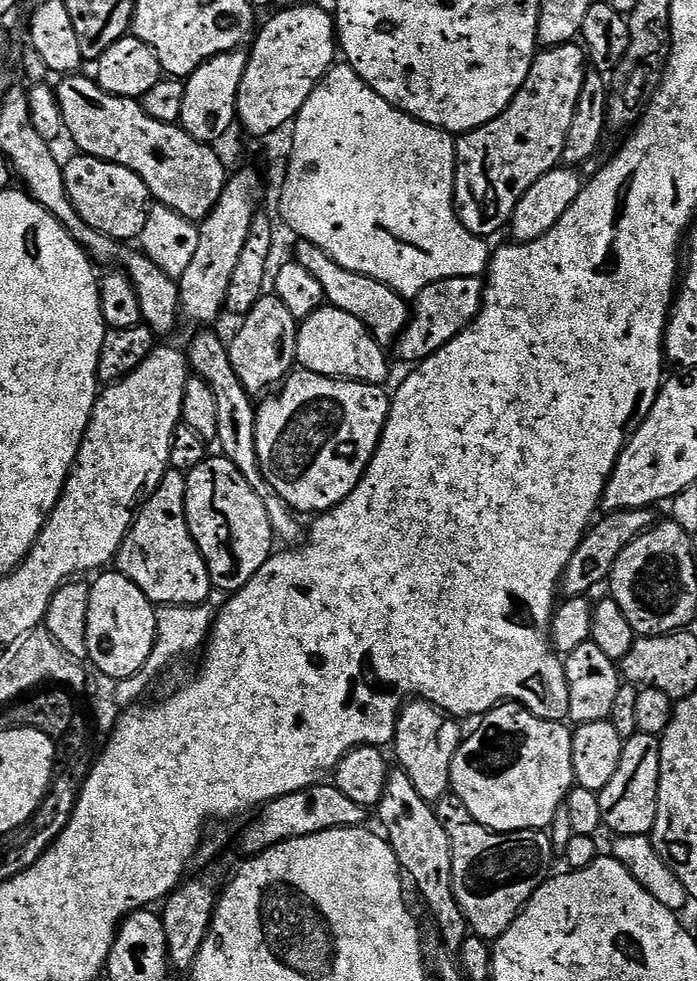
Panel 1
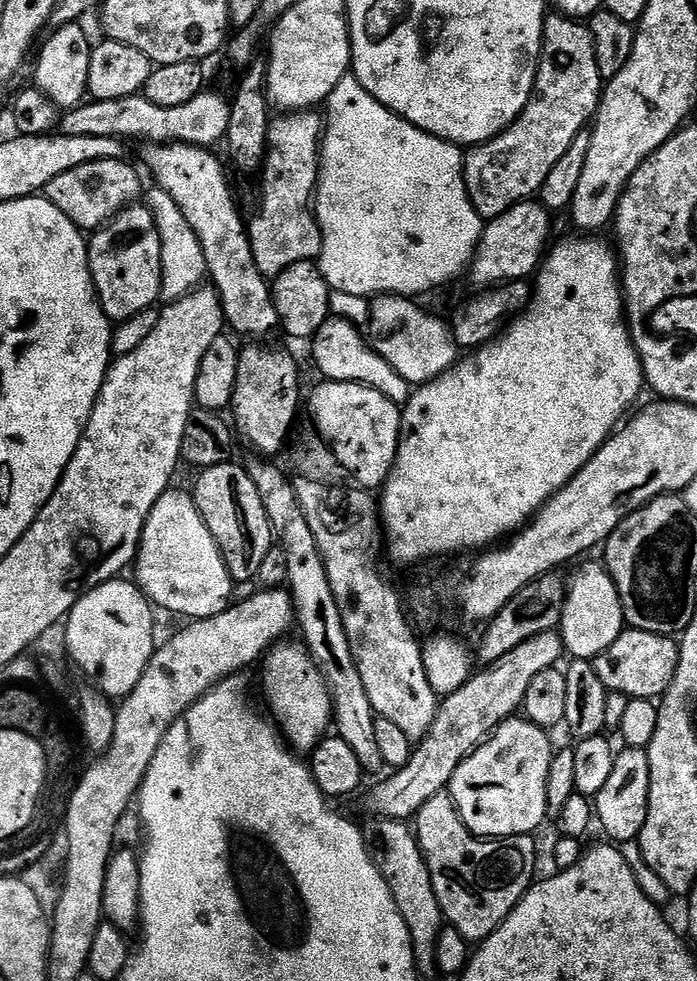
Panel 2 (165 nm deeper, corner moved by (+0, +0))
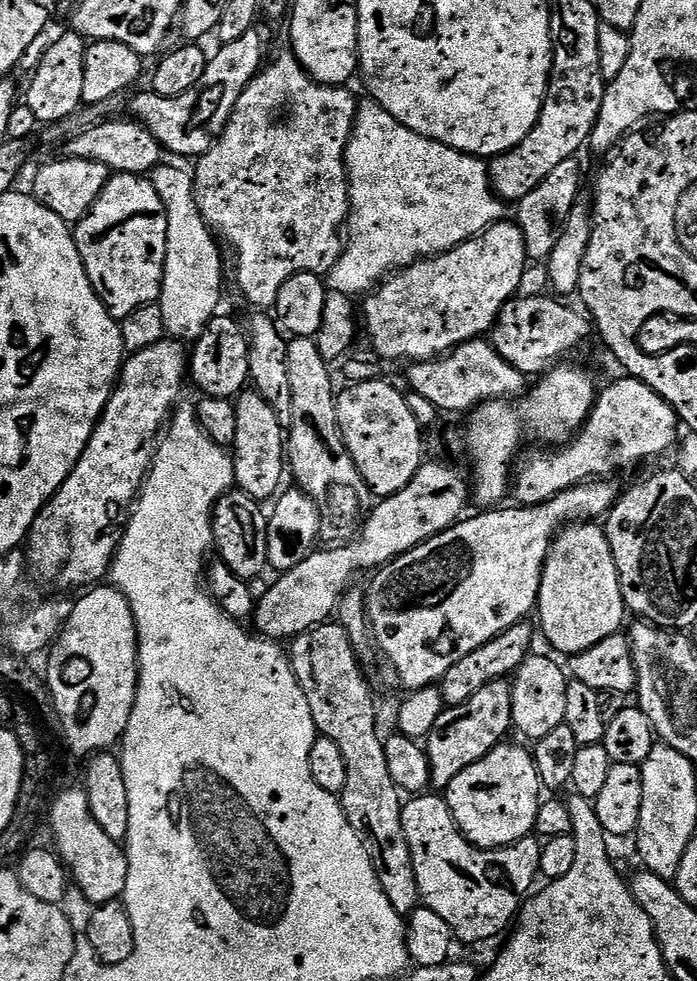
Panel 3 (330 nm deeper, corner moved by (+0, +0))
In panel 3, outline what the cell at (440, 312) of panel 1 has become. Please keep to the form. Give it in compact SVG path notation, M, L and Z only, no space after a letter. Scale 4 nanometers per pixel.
M517 295L502 306L496 315L496 323L492 325L490 343L503 360L514 366L514 370L526 378L536 378L549 368L555 368L567 357L564 356L567 352L574 351L588 335L593 335L594 328L583 311L567 308L563 299L551 295L524 295Z

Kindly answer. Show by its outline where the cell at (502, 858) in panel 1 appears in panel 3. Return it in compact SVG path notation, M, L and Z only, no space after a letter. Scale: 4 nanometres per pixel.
M440 794L428 795L413 795L402 804L402 830L410 846L414 878L418 882L423 907L439 914L446 926L450 926L453 937L459 943L460 940L464 944L480 944L483 940L492 940L504 927L507 929L517 919L526 897L533 891L532 883L538 880L540 871L541 841L529 834L518 843L508 844L505 848L478 848L460 832L447 799Z

